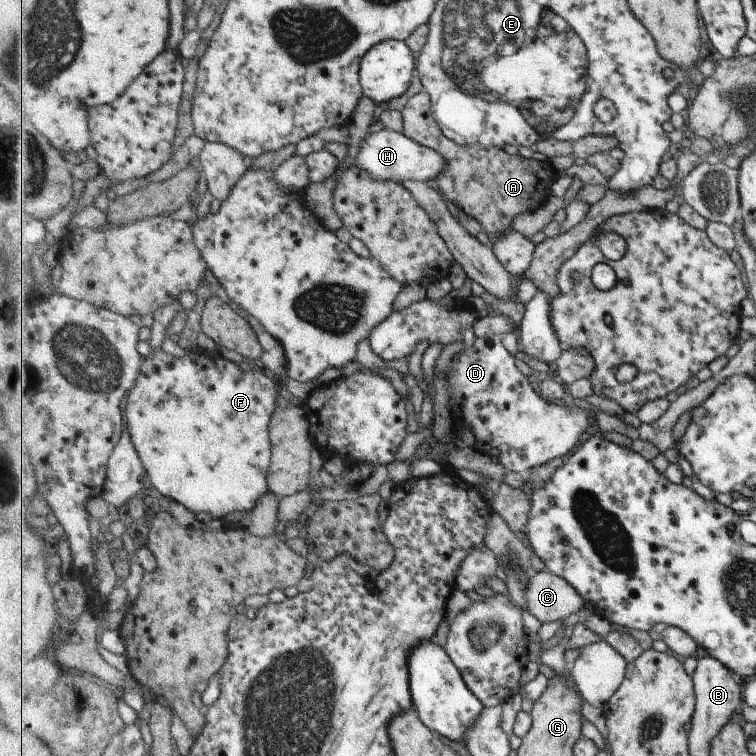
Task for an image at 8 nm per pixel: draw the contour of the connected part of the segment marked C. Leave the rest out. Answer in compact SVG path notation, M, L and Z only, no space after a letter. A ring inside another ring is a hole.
M549 570L533 573L526 588L528 612L541 624L559 622L569 614L584 614L585 598L567 579Z

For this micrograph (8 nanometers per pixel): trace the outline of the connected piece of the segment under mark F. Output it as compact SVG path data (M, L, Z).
M161 349L151 351L142 364L141 374L130 390L128 398L125 400L124 420L125 431L129 431L136 451L144 464L147 472L148 482L162 495L174 501L180 502L195 514L208 512L214 518L223 519L229 512L251 512L261 500L270 492L269 472L273 465L273 444L270 437L270 420L275 414L278 404L279 385L275 384L271 378L267 378L262 371L255 366L253 370L244 372L238 364L220 356L207 358L201 352L196 354L186 353L182 357L173 356Z

